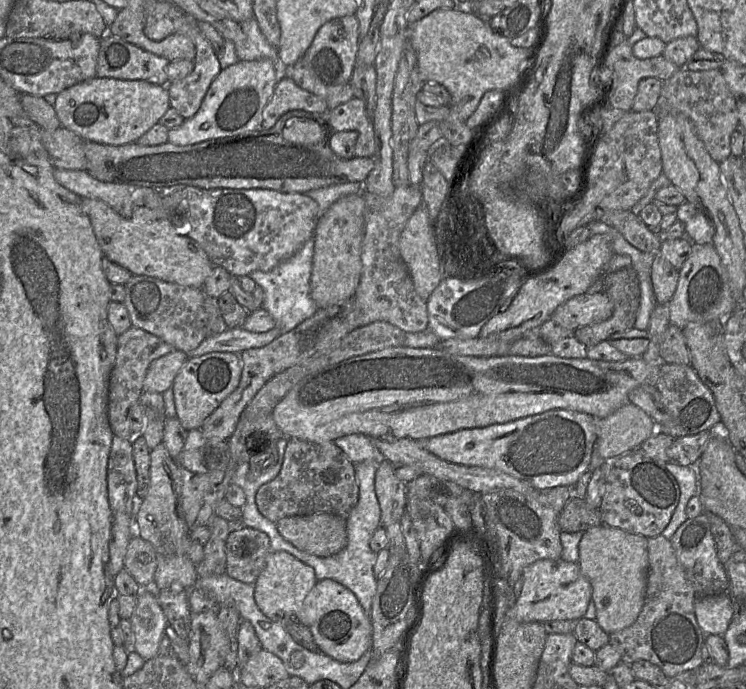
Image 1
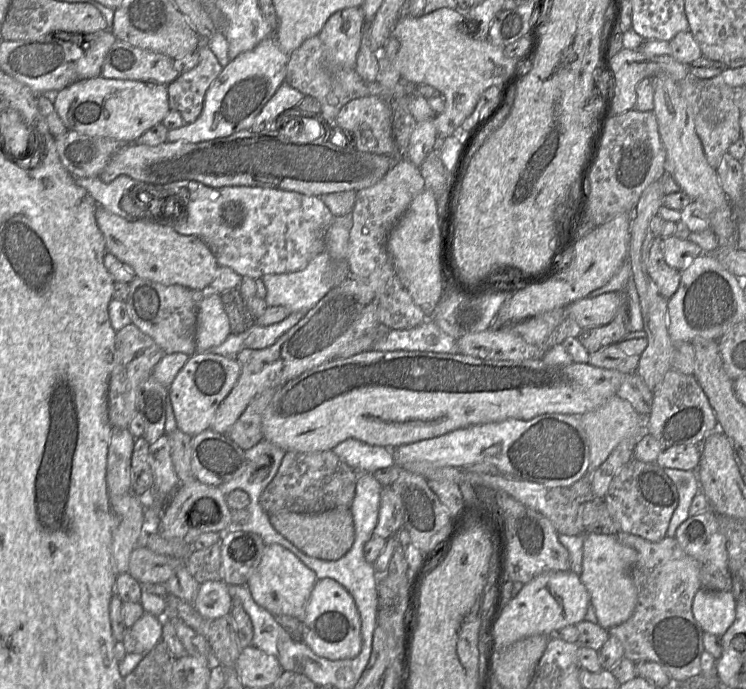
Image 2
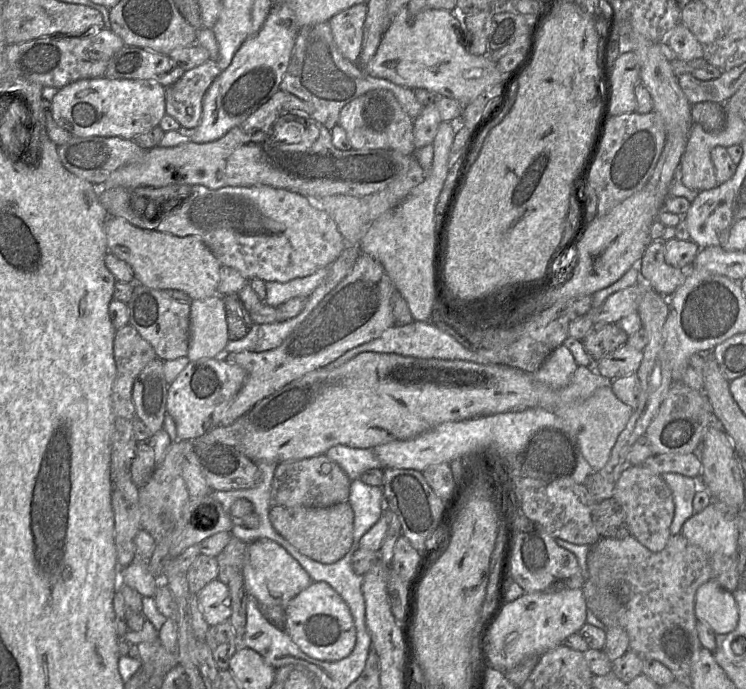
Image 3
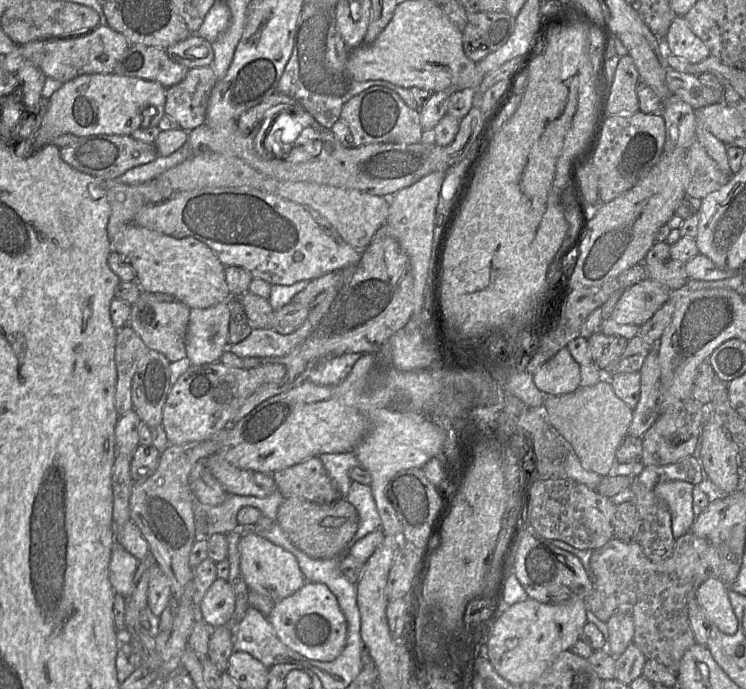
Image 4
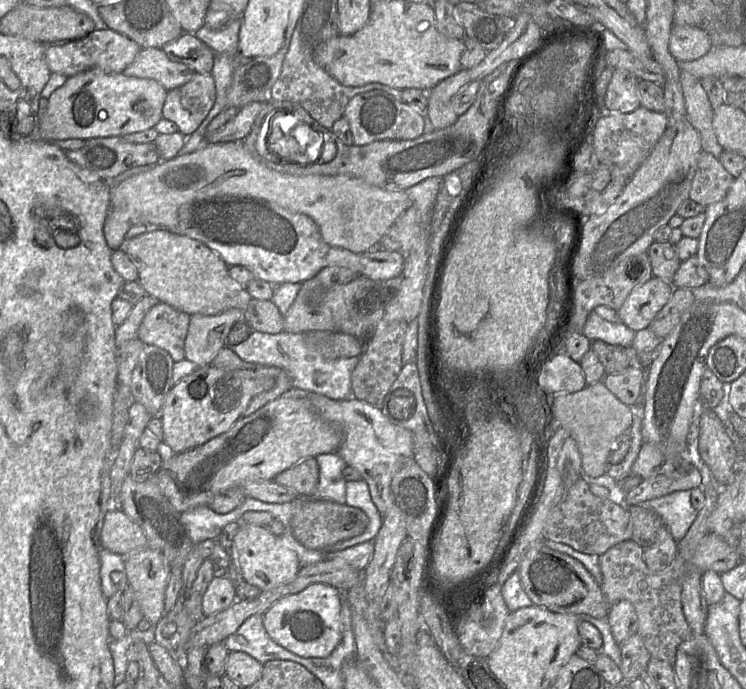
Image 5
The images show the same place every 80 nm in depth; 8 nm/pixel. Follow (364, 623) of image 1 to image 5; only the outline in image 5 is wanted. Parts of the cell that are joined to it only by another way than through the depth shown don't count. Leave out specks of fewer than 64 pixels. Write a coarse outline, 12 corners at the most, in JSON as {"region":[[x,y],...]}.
{"region":[[314,583],[264,614],[273,641],[326,658],[341,640],[342,592]]}

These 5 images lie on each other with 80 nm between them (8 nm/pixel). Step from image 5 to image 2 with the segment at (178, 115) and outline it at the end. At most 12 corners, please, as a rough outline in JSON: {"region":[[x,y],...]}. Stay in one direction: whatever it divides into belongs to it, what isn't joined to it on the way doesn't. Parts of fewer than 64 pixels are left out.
{"region":[[205,40],[198,65],[167,86],[170,110],[200,116],[224,68]]}

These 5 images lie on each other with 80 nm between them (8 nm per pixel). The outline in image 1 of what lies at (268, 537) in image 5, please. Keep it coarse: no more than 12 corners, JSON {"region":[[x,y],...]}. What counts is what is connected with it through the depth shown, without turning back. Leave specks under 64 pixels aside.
{"region":[[271,551],[254,583],[263,614],[309,628],[312,567]]}

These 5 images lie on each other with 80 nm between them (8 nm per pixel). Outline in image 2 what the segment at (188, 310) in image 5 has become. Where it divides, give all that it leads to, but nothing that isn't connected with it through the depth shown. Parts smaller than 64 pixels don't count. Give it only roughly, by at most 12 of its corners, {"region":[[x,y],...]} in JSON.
{"region":[[102,206],[107,252],[136,277],[208,291],[208,245],[171,226],[177,208],[128,220]]}

